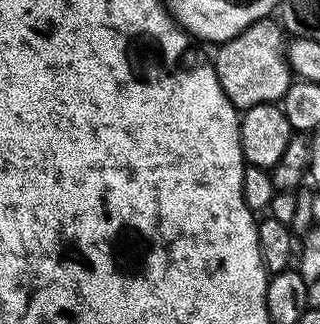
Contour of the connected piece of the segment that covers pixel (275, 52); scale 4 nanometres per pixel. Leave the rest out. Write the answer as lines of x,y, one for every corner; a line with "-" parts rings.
265,18
246,26
246,30
242,30
242,34
230,38
226,43
215,49
214,67
216,77
226,94
226,98
230,98
230,102
235,108
243,110
263,104
274,104
284,99
286,90
294,82
294,75
285,56
285,49
286,33
283,27
272,18

